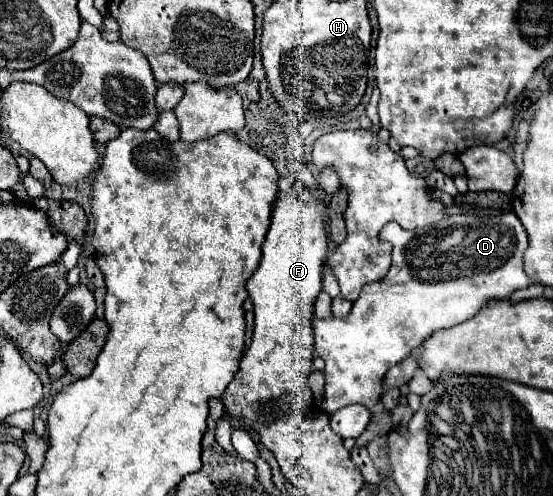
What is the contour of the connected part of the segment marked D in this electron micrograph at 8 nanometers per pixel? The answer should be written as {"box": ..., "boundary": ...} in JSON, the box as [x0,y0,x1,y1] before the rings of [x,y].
{"box":[312,211,530,413],"boundary":[[[512,211],[496,217],[452,215],[446,221],[412,231],[406,231],[398,223],[390,221],[382,229],[382,239],[394,245],[392,267],[386,277],[382,281],[364,285],[360,297],[352,303],[352,311],[346,317],[312,319],[314,351],[326,363],[326,399],[320,403],[326,413],[338,411],[340,407],[352,403],[360,403],[364,407],[378,405],[384,373],[420,347],[428,335],[464,323],[488,301],[506,299],[512,291],[530,285],[530,279],[522,269],[522,255],[528,247],[528,237],[520,219]]]}

